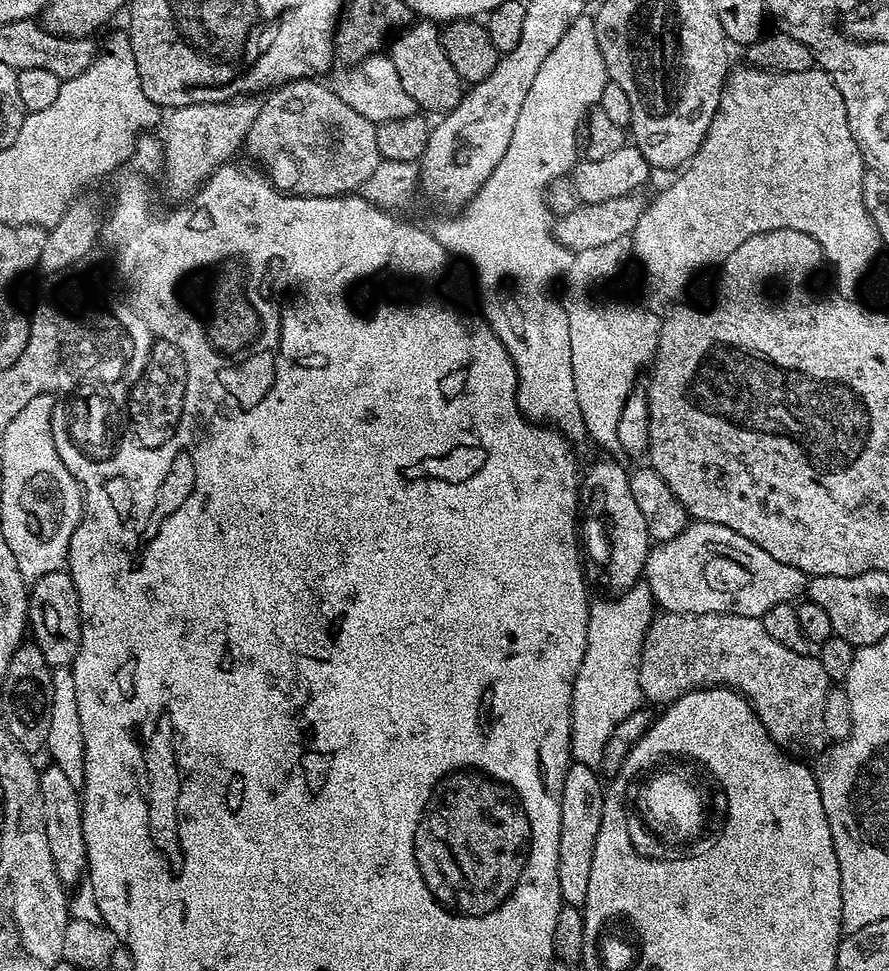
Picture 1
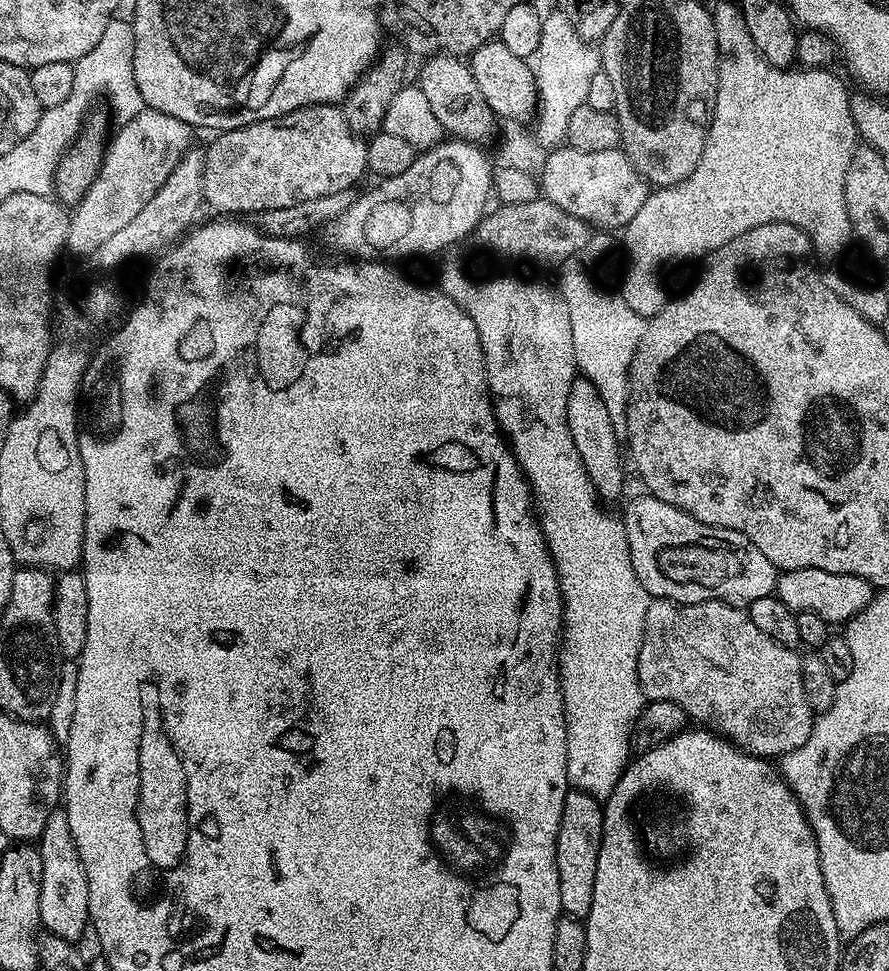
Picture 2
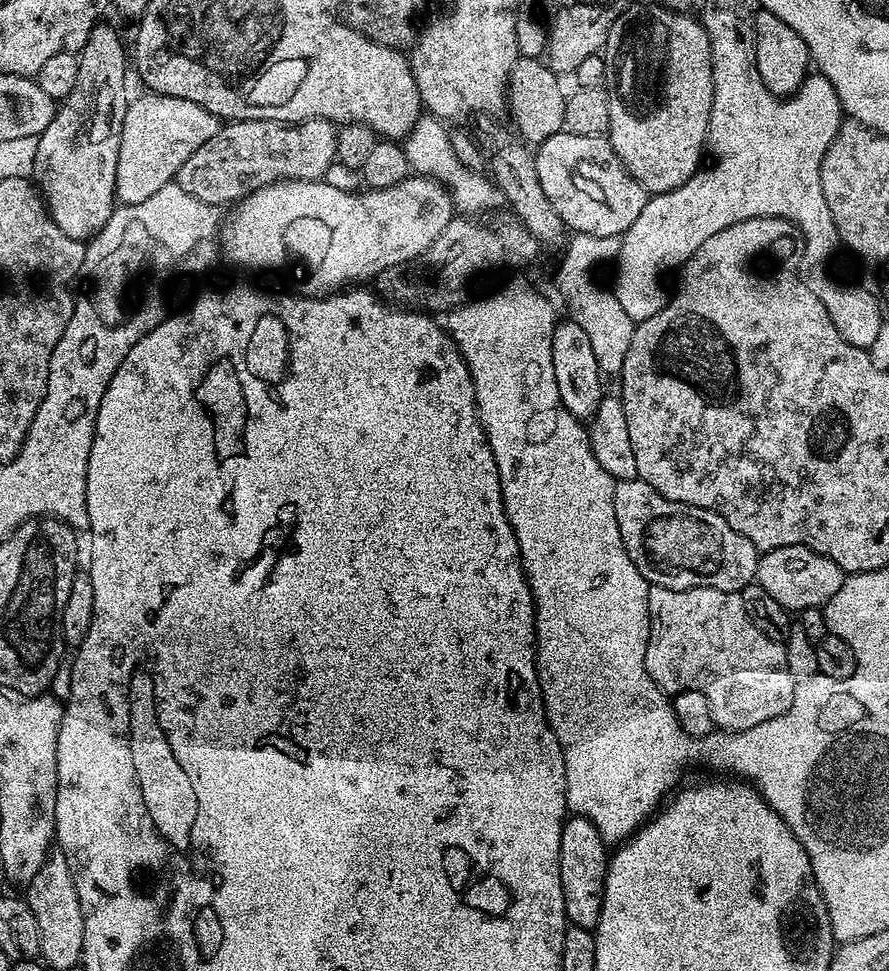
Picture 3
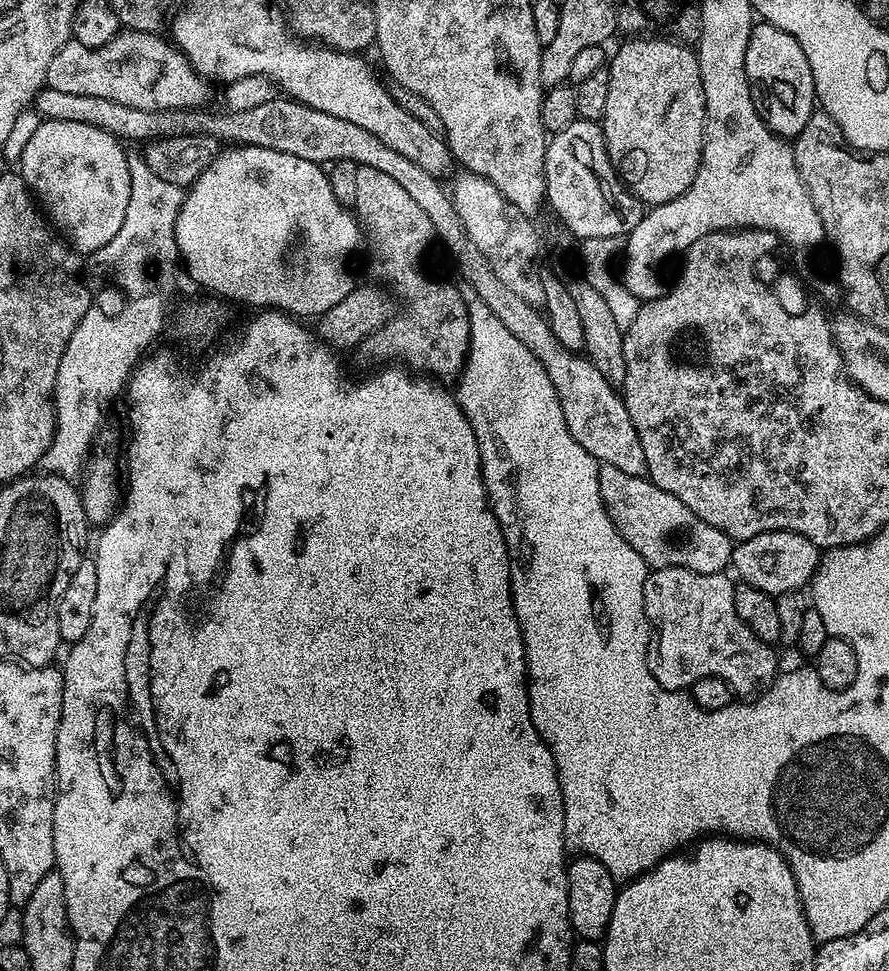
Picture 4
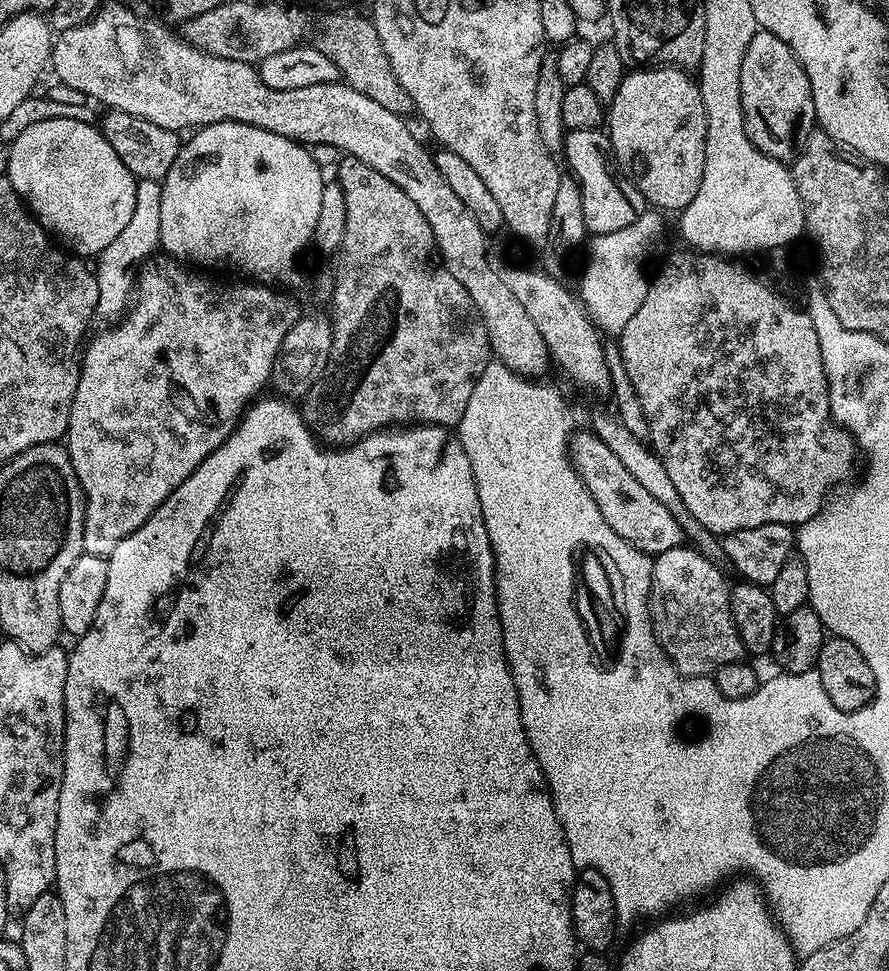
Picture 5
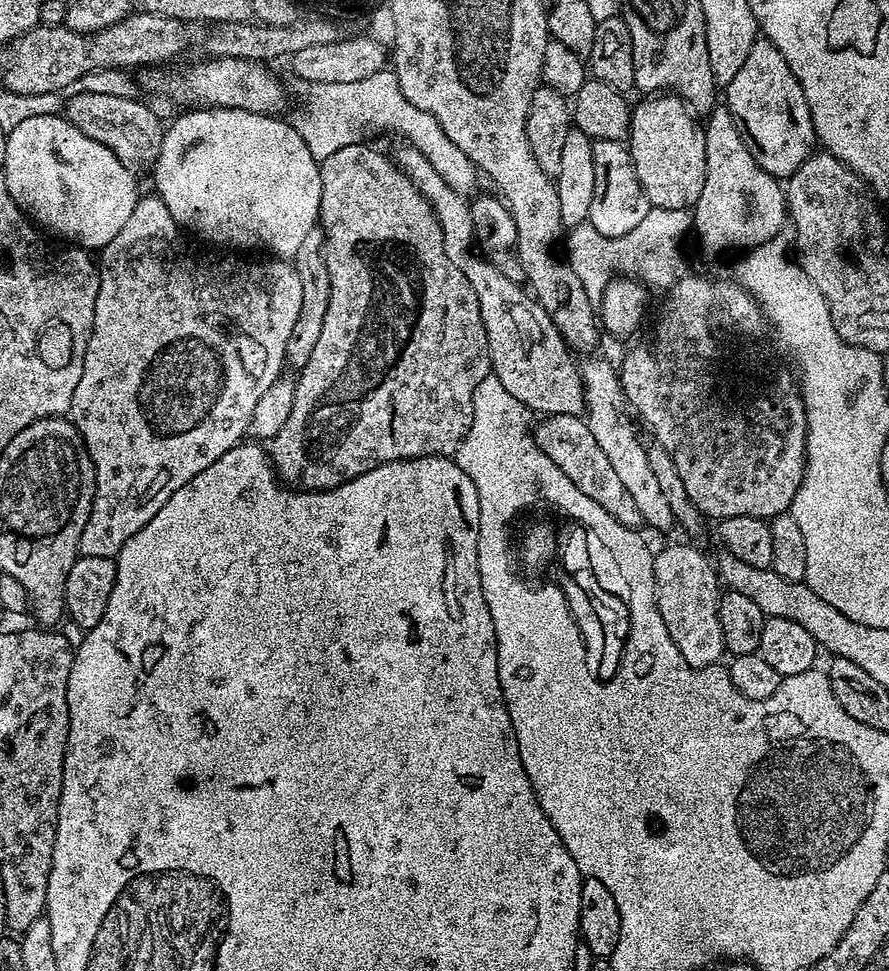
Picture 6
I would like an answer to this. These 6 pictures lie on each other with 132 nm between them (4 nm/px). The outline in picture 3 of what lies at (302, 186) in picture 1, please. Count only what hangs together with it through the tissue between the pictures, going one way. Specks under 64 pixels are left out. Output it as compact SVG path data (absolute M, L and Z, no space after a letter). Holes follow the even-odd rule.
M273 120L228 122L210 142L202 142L202 146L182 162L182 170L176 172L174 183L202 202L230 206L280 180L319 180L327 177L331 164L337 163L337 131L337 125L331 120L304 120L298 126Z

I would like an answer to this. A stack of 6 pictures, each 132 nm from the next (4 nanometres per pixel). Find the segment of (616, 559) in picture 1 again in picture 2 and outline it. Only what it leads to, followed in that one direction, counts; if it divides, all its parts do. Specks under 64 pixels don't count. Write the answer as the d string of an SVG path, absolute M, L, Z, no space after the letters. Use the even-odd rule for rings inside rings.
M578 376L571 386L567 396L566 410L567 426L570 436L577 447L579 457L586 466L587 476L595 486L597 497L603 501L614 500L622 492L624 472L620 466L619 433L614 430L610 413L607 412L603 399L594 384L588 379Z

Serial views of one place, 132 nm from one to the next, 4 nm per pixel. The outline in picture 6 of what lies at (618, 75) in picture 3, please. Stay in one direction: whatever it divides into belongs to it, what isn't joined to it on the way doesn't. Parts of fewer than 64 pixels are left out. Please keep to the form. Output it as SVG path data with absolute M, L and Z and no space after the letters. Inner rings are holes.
M652 94L632 110L628 153L649 205L662 210L695 209L706 182L705 129L679 96Z

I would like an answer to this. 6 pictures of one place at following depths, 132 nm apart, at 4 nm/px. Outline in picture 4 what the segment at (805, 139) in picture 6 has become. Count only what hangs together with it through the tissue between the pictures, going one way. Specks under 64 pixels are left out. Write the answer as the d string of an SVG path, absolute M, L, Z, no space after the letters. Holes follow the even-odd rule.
M753 23L750 42L746 42L746 78L762 122L776 136L794 138L817 111L814 74L810 62L806 62L806 53L798 46L798 38L778 30L778 26Z

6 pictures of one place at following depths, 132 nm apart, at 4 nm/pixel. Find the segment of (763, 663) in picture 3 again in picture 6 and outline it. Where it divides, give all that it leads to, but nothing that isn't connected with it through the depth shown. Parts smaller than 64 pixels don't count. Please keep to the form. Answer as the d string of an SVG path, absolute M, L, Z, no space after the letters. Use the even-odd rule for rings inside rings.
M672 544L661 552L657 551L652 561L658 614L662 614L662 622L666 622L666 630L670 630L674 646L678 646L678 654L695 668L720 664L720 655L726 652L722 622L718 618L722 585L713 561L688 544Z

